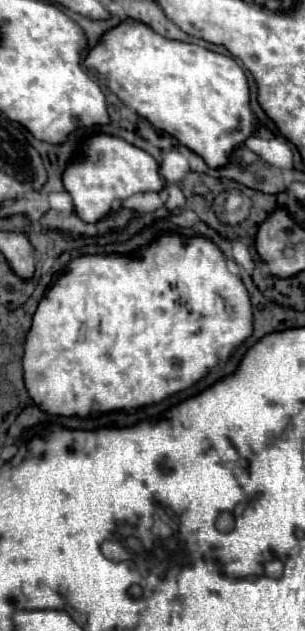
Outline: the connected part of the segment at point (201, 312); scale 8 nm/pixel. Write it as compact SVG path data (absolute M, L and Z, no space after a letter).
M159 234L153 242L143 246L141 258L129 258L125 254L85 254L79 258L73 258L67 264L67 270L57 278L57 282L47 290L43 300L37 306L37 312L33 314L33 324L25 340L25 356L23 356L23 370L25 370L25 386L29 390L29 396L35 400L35 404L49 412L49 414L61 414L61 416L91 416L101 414L109 410L127 410L133 412L139 406L161 402L163 398L181 392L195 384L199 378L203 378L213 366L219 362L225 362L229 354L253 332L253 314L251 314L251 302L245 284L239 276L231 274L227 268L227 258L223 252L203 236L181 236L181 234Z

